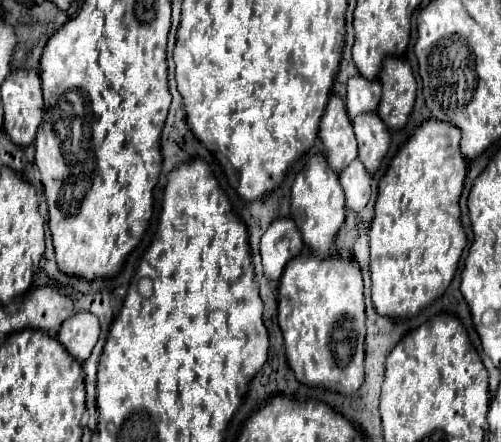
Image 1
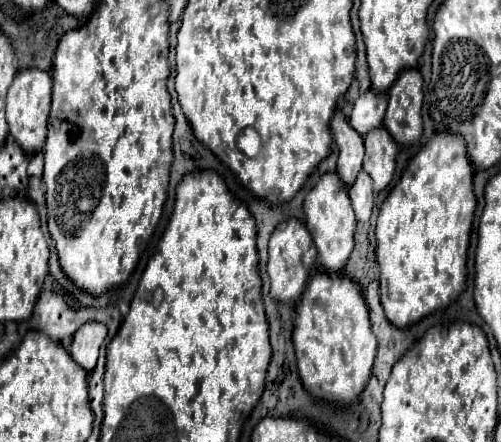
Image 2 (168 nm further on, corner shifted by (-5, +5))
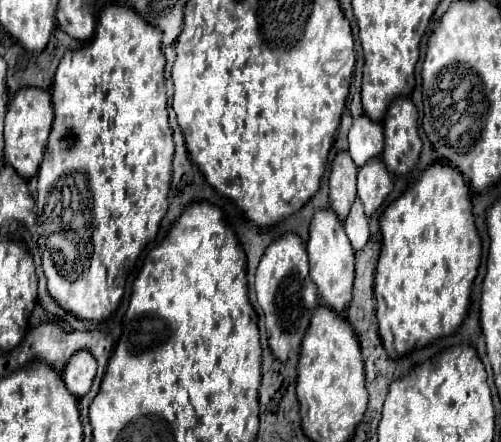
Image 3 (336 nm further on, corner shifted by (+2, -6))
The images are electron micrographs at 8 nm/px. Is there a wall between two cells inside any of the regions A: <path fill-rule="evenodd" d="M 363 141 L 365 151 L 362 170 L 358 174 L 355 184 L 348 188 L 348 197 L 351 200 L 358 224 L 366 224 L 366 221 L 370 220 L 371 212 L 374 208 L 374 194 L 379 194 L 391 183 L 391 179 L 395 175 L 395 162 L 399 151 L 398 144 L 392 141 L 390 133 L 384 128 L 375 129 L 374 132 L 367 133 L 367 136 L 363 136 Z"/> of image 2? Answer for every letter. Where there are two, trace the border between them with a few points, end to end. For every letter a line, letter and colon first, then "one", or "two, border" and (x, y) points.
A: two, border (362, 170), (371, 179), (371, 188), (374, 193)

